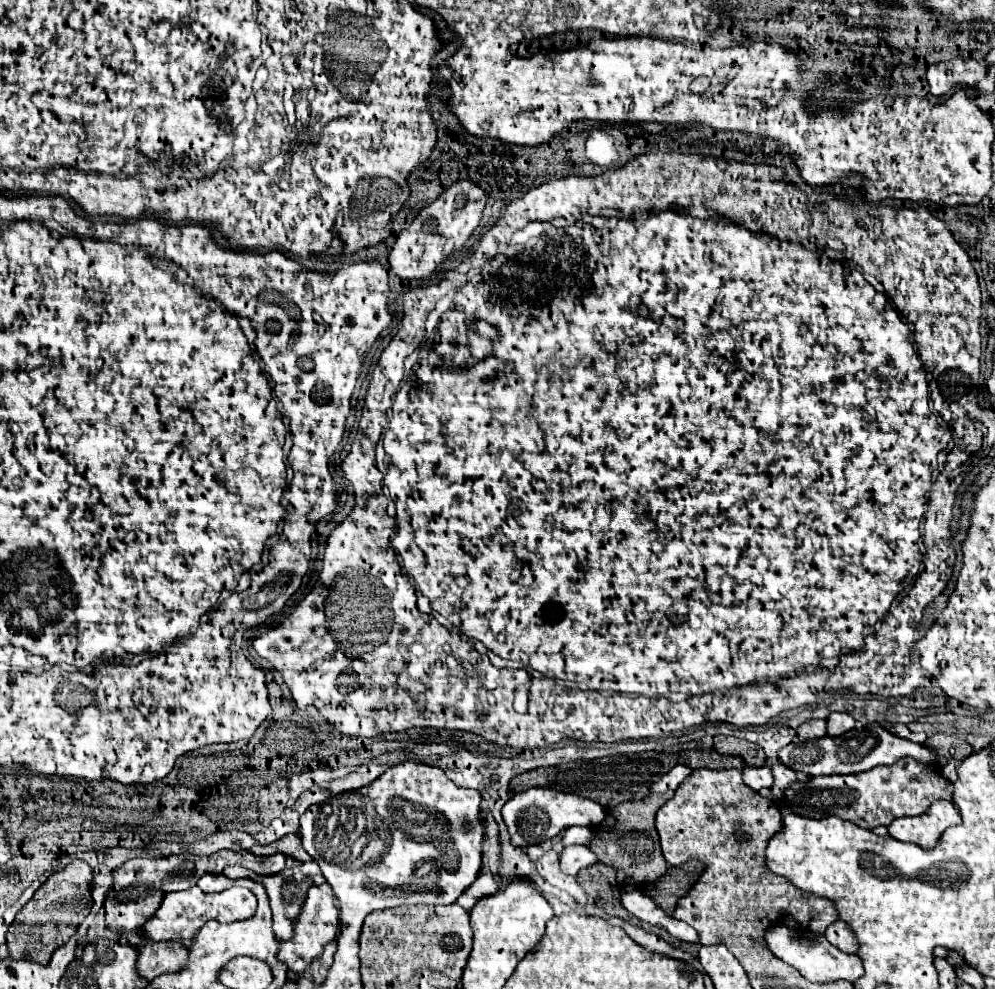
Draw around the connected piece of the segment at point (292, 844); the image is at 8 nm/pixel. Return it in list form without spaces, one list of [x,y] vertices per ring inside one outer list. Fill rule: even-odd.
[[[287,834],[287,836],[279,838],[273,844],[267,844],[267,846],[251,846],[249,852],[255,854],[255,856],[271,856],[271,854],[281,852],[281,854],[293,858],[293,860],[299,860],[299,862],[309,862],[311,860],[311,856],[301,846],[299,834]]]

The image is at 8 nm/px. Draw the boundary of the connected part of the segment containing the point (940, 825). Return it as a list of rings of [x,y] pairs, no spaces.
[[[933,802],[929,814],[915,818],[897,818],[887,826],[889,836],[901,842],[913,842],[921,848],[929,848],[937,844],[937,838],[945,828],[961,822],[955,806],[951,802]]]

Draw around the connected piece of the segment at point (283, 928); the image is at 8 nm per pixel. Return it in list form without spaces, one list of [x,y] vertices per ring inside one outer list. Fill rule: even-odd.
[[[241,865],[226,866],[223,874],[232,879],[248,877],[261,882],[267,888],[271,900],[275,936],[279,940],[287,940],[293,936],[293,920],[297,920],[307,898],[307,890],[313,886],[313,880],[309,876],[293,874],[291,870],[275,876],[259,876]]]

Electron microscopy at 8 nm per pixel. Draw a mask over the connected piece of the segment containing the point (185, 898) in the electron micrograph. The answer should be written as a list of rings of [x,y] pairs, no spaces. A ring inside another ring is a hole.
[[[191,886],[189,890],[167,894],[161,908],[155,912],[155,916],[151,920],[147,920],[139,930],[151,942],[179,942],[185,948],[189,948],[195,942],[201,926],[207,920],[222,918],[224,924],[239,922],[251,918],[255,910],[257,910],[257,898],[247,888],[233,886],[233,888],[219,892],[219,894],[205,894],[197,886]]]

